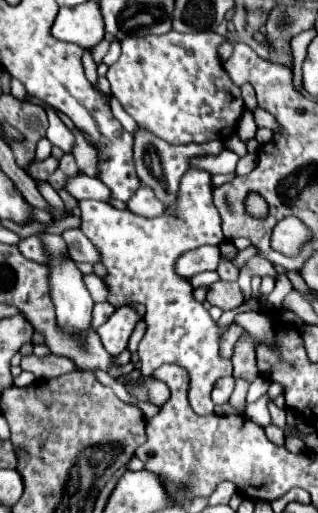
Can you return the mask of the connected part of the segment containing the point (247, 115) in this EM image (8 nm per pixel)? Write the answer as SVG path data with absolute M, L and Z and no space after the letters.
M244 110L242 112L242 118L240 118L240 122L238 122L238 128L236 128L236 132L238 132L238 138L246 144L246 142L250 142L252 138L254 138L254 134L256 134L256 122L254 122L254 116L252 116L252 112L250 110Z

